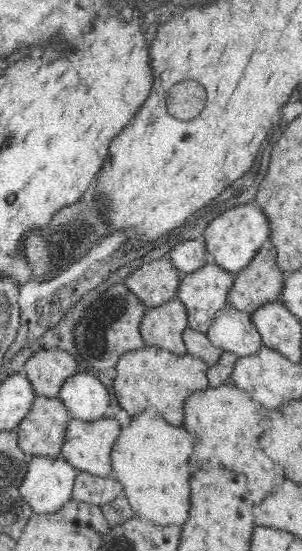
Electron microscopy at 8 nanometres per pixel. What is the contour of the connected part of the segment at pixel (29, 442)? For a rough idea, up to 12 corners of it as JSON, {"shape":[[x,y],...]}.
{"shape":[[37,396],[16,427],[18,447],[61,456],[68,409]]}

